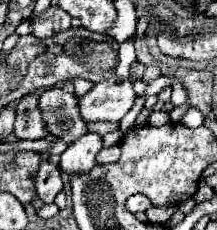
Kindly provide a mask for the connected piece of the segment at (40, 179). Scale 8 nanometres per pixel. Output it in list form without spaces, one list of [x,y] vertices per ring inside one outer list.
[[[41,161],[35,177],[35,189],[43,203],[53,203],[55,195],[63,189],[61,169],[49,161]]]

